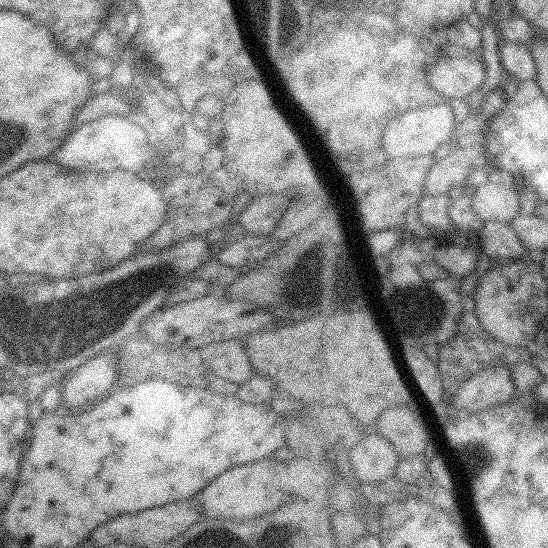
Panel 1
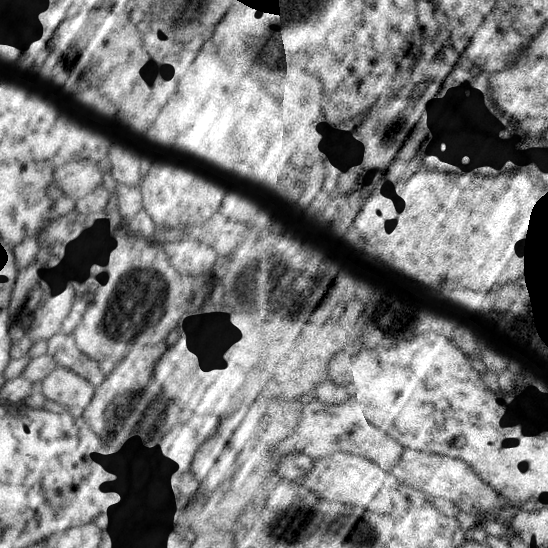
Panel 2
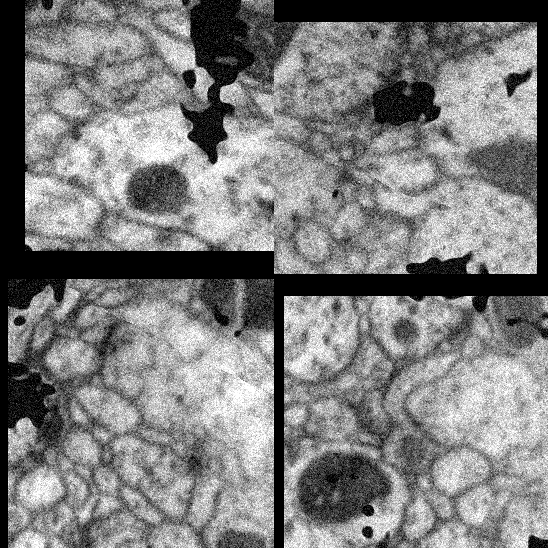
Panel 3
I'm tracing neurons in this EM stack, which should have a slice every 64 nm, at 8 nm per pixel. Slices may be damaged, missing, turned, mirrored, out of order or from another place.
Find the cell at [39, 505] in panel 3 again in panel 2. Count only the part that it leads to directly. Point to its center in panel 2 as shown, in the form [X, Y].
[77, 179]

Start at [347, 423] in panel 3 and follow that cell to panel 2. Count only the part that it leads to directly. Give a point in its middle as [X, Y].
[71, 391]

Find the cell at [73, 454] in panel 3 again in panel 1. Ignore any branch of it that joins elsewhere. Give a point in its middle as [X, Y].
[471, 153]

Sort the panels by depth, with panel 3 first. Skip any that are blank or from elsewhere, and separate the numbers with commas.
3, 1, 2

